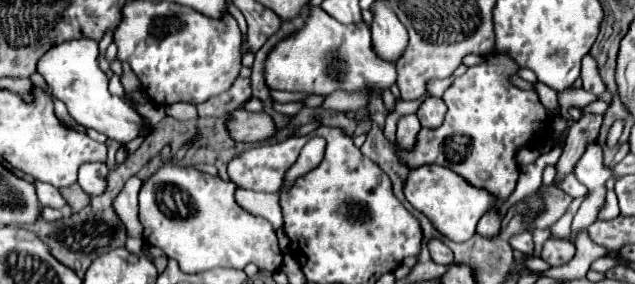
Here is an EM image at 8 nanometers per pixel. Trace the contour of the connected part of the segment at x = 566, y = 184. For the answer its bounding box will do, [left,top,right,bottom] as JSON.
[554,174,588,198]

